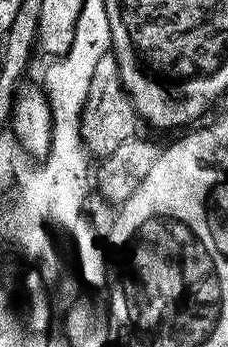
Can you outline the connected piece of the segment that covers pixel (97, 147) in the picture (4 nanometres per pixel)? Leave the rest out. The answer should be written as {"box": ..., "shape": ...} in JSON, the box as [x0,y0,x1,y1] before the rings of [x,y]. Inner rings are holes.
{"box":[80,52,140,159],"shape":[[[113,52],[105,53],[96,63],[96,71],[92,71],[92,83],[88,85],[86,103],[82,108],[80,135],[87,154],[94,159],[112,155],[121,144],[136,137],[138,125],[140,118],[134,110],[134,98],[126,89],[119,62]]]}

